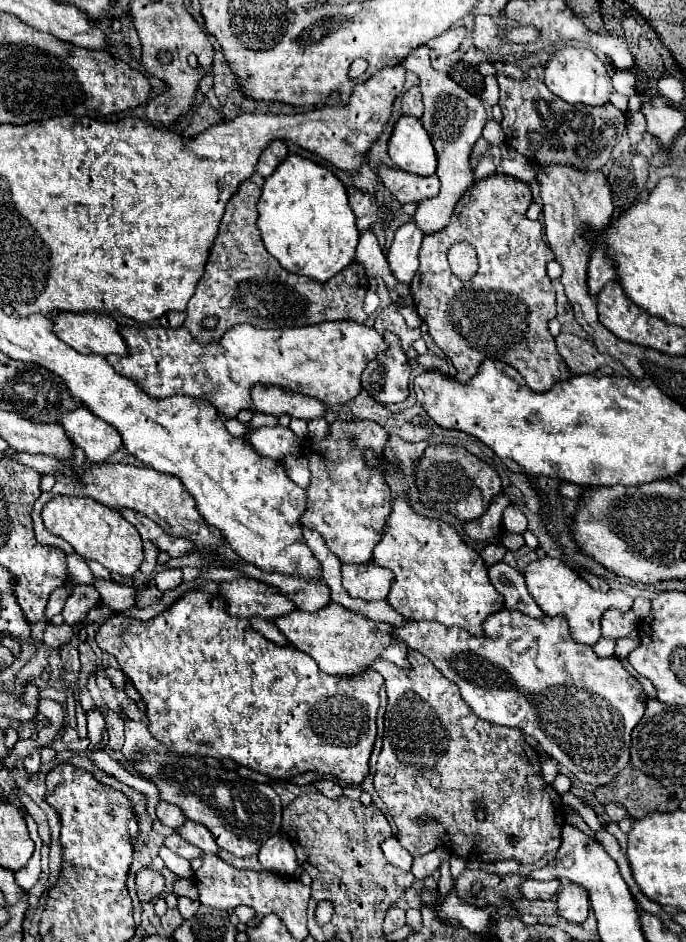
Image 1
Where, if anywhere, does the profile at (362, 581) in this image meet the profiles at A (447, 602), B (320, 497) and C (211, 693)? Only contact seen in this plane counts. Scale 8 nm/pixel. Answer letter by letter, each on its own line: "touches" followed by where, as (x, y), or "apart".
A: touches (389, 572)
B: touches (354, 563)
C: apart

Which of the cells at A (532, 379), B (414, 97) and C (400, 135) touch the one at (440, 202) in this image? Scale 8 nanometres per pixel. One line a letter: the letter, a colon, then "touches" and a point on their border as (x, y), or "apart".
A: touches (452, 212)
B: touches (422, 101)
C: touches (431, 144)

